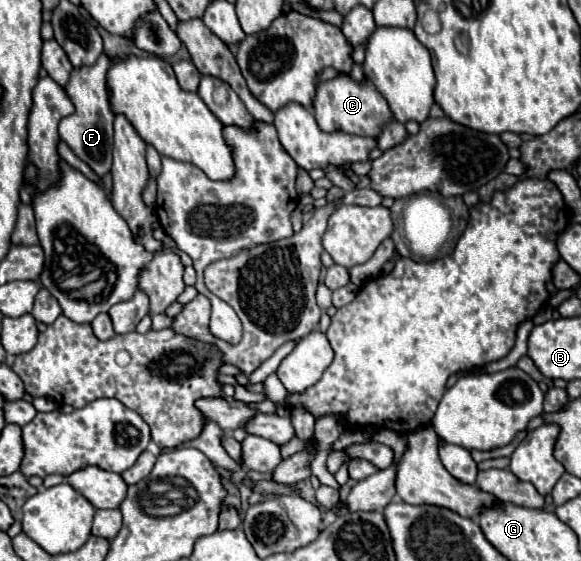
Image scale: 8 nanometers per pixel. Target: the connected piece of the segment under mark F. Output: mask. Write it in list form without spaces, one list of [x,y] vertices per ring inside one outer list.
[[[103,52],[93,66],[73,68],[69,84],[65,86],[67,96],[75,106],[75,114],[67,116],[59,122],[61,140],[83,160],[87,162],[97,176],[103,176],[111,170],[111,154],[113,154],[113,110],[109,104],[109,96],[105,90],[107,68],[111,68],[111,58]]]

